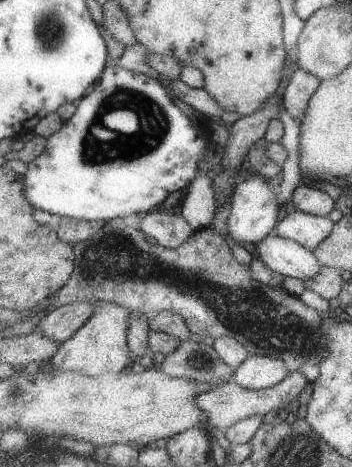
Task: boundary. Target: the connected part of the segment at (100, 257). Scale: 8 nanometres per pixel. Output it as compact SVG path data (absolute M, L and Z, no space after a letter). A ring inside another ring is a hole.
M114 218L91 238L75 245L74 261L76 271L72 279L60 289L60 295L49 308L110 301L132 312L144 312L150 318L168 310L183 315L193 333L216 340L224 336L235 337L254 355L278 358L280 353L290 351L290 355L300 357L300 369L304 364L321 364L329 356L329 335L323 330L327 315L290 295L284 288L278 289L257 280L251 266L236 259L230 243L215 227L198 230L179 248L167 248L150 243L142 229L131 227L125 218Z

